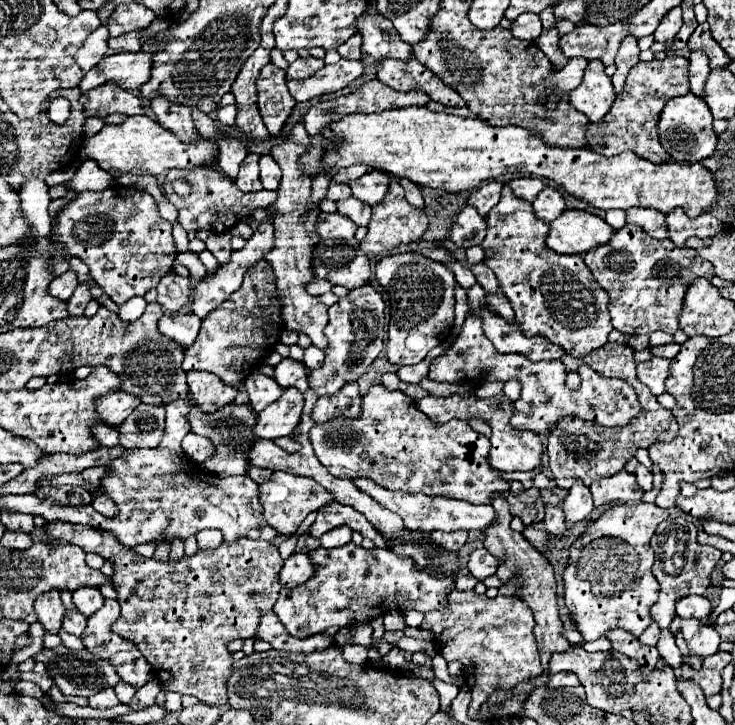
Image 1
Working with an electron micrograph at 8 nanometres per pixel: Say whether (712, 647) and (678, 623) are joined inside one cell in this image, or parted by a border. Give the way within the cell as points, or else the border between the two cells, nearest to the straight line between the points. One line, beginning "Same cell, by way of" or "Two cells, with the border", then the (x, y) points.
Two cells, with the border (687, 641), (690, 641), (690, 639), (692, 639), (692, 637), (696, 635), (699, 627), (702, 624)

